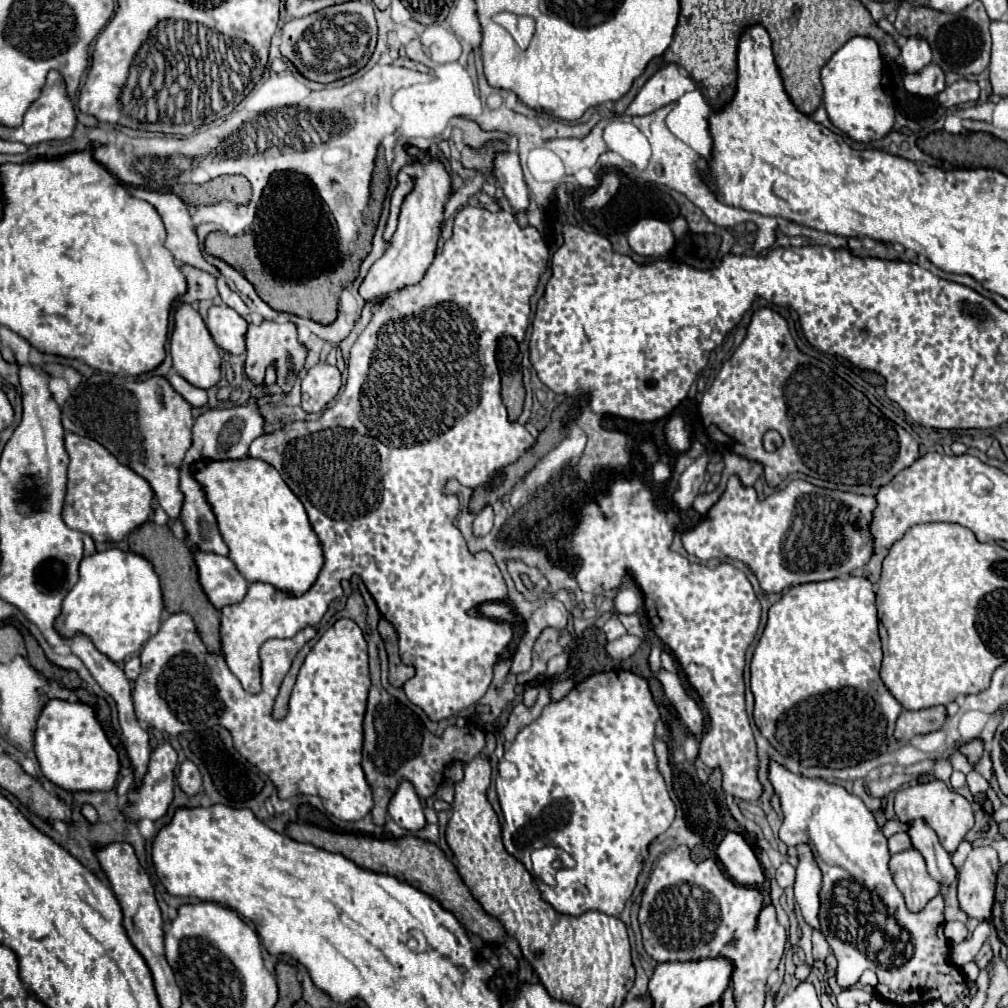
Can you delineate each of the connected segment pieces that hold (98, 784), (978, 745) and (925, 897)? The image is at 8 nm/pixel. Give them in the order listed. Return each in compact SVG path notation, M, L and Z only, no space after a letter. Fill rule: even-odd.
M52 698L36 726L36 758L42 774L64 790L112 790L118 778L118 752L108 742L92 706Z
M978 738L964 742L964 744L962 744L962 748L960 748L960 754L964 754L972 766L974 766L974 764L978 764L978 760L980 760L982 752L984 752L984 742L982 742L982 740L978 740Z
M914 848L892 854L890 872L896 886L904 894L906 906L912 912L922 910L928 900L932 900L940 892L940 884L928 874L922 854Z

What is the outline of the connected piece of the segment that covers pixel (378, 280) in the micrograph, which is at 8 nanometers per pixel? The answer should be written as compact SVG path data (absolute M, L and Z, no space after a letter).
M430 158L424 164L424 174L414 176L412 180L414 180L414 188L404 196L398 228L382 258L378 258L372 264L364 282L360 284L360 296L370 304L380 304L386 294L420 282L428 272L428 266L434 262L438 250L438 238L440 238L440 224L444 220L444 204L452 194L450 172L440 160Z

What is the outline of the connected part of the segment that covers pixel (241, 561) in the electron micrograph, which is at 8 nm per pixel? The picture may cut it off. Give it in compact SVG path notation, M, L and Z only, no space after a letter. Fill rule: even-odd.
M250 456L240 460L216 460L216 462L208 462L208 458L202 458L200 462L192 464L192 474L196 474L196 482L200 482L208 498L208 504L216 514L220 534L230 548L228 558L236 564L236 568L248 582L268 582L274 588L296 596L304 594L314 584L324 562L320 542L308 522L302 502L286 486L286 482L282 480L274 466L260 458Z

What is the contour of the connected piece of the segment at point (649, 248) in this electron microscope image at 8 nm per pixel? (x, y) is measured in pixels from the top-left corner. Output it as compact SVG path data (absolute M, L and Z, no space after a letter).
M642 218L628 230L628 244L642 256L666 256L674 246L674 232L664 220Z

